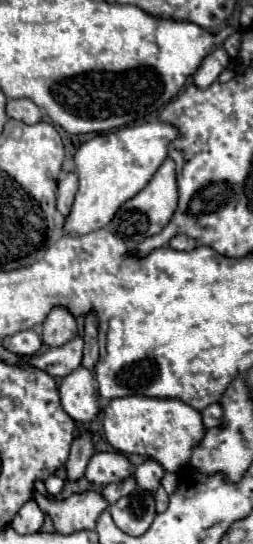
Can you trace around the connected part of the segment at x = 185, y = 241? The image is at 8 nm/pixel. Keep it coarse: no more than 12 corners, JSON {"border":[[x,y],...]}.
{"border":[[180,234],[168,242],[174,250],[192,250],[196,240]]}

